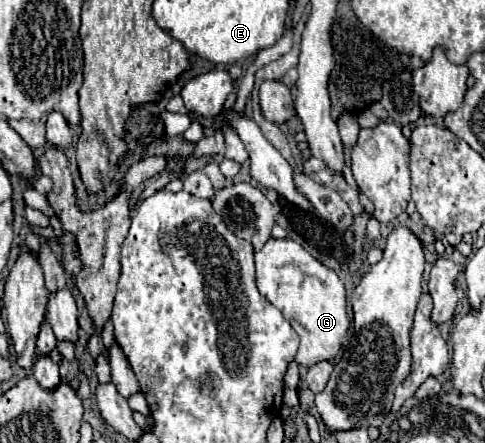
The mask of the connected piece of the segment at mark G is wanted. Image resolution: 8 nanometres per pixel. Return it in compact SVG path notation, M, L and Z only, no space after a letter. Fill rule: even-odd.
M289 237L269 239L265 247L255 253L255 265L259 293L283 313L301 339L295 361L303 367L311 367L323 359L333 361L349 329L345 285L337 273L319 263Z

